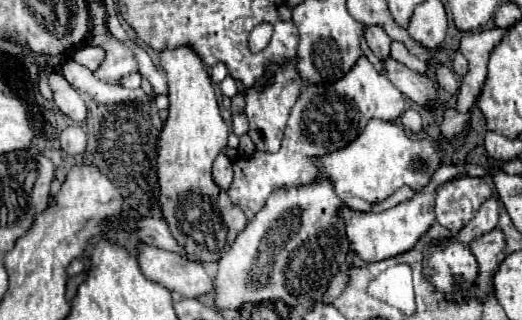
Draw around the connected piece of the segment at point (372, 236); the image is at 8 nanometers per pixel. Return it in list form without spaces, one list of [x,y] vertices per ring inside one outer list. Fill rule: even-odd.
[[[472,164],[440,166],[438,174],[434,174],[434,178],[430,180],[430,186],[426,186],[426,190],[422,190],[422,194],[416,194],[412,200],[402,202],[402,204],[398,204],[390,210],[384,210],[380,214],[376,214],[376,212],[356,212],[356,210],[350,210],[348,206],[340,206],[338,216],[346,224],[346,238],[350,242],[350,250],[366,262],[386,260],[386,258],[392,258],[396,254],[402,254],[402,252],[410,250],[420,240],[420,236],[424,236],[428,232],[428,228],[436,220],[434,218],[434,198],[436,198],[438,186],[460,175],[490,177],[490,168],[489,165],[480,167]]]

